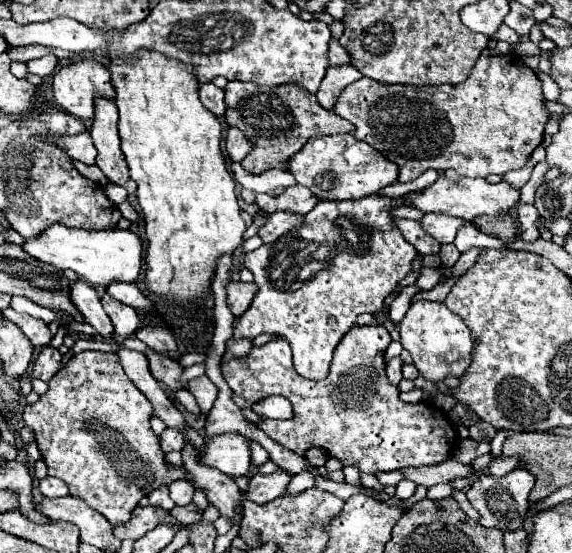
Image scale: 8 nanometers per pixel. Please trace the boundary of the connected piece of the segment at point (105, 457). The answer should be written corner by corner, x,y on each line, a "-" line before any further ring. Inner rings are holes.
84,350
74,354
72,360
48,380
48,386
50,390
40,396
36,404
24,408
24,422
36,434
36,444
48,464
48,474
64,480
72,496
82,498
90,508
104,514
110,524
128,522
140,498
148,496
154,488
166,486
176,478
186,478
184,468
172,468
164,462
158,436
150,428
152,404
124,374
120,358
114,352

